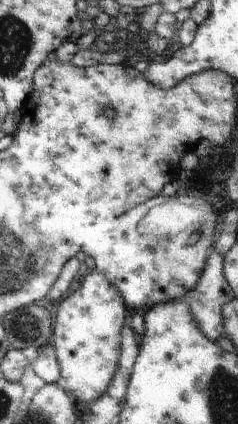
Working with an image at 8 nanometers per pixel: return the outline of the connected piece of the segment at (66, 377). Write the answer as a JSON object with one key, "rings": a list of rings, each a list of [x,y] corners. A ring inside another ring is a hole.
{"rings":[[[94,272],[86,275],[79,289],[54,306],[54,335],[50,342],[56,349],[56,361],[62,374],[62,385],[80,404],[98,401],[114,373],[120,359],[122,332],[131,312],[124,305],[118,289],[102,275]]]}

